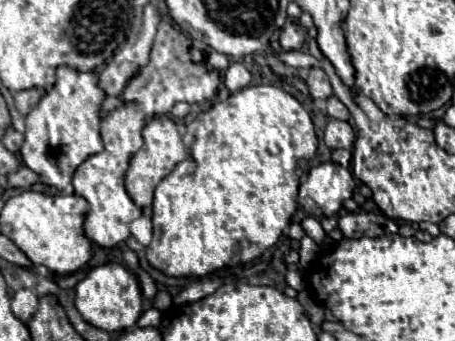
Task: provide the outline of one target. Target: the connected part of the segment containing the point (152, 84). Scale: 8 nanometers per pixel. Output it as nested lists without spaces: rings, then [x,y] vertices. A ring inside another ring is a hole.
[[[161,19],[151,49],[149,65],[129,77],[123,87],[123,93],[119,95],[123,105],[107,113],[107,117],[103,117],[101,121],[101,141],[105,145],[103,151],[85,159],[73,175],[75,193],[89,201],[89,213],[85,217],[85,235],[93,243],[101,247],[115,247],[131,235],[129,223],[141,215],[141,209],[131,201],[125,191],[125,171],[133,153],[139,151],[143,145],[141,129],[145,125],[145,119],[151,115],[169,113],[175,101],[201,103],[210,100],[217,93],[219,82],[219,71],[207,63],[207,51],[197,49],[189,41],[189,37],[175,31],[169,21]],[[147,107],[151,107],[153,113],[149,113]]]

